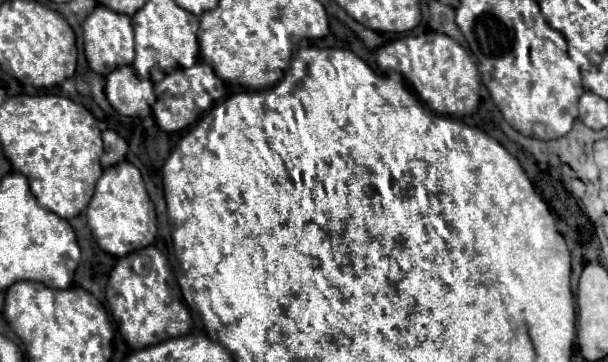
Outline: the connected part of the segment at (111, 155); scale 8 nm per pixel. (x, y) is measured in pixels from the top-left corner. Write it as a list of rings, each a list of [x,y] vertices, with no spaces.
[[[114,130],[102,132],[102,140],[104,140],[104,154],[102,154],[102,160],[100,160],[102,168],[108,168],[108,166],[112,166],[116,162],[122,162],[126,158],[128,144]]]

